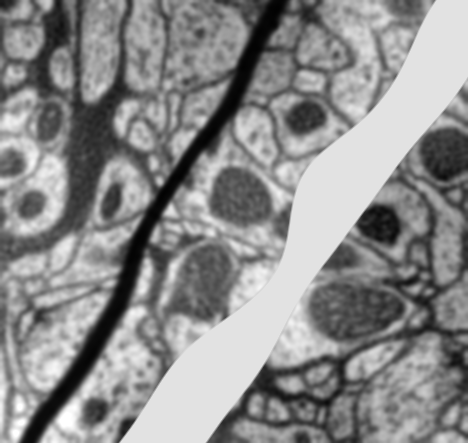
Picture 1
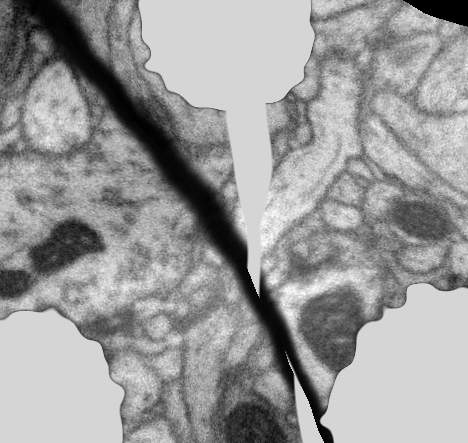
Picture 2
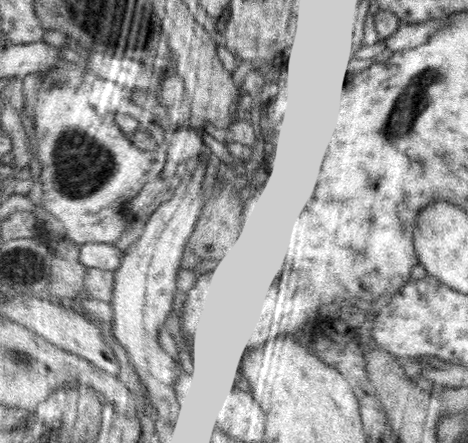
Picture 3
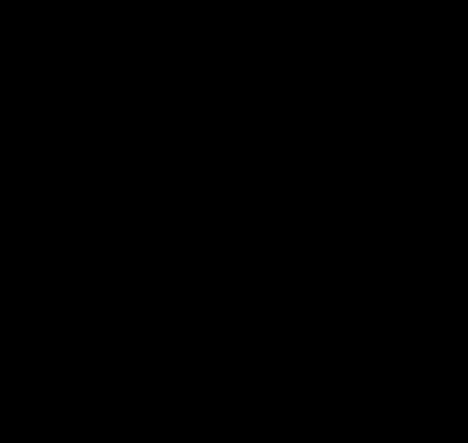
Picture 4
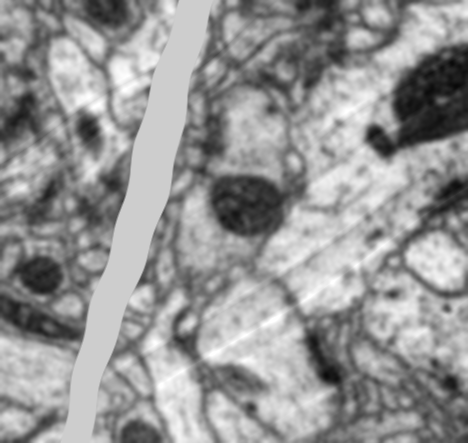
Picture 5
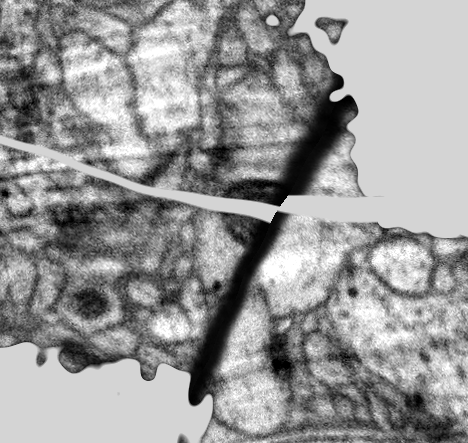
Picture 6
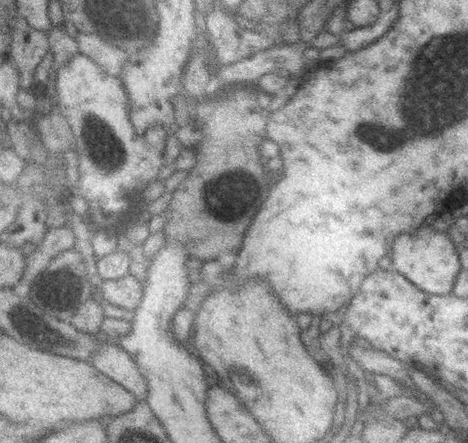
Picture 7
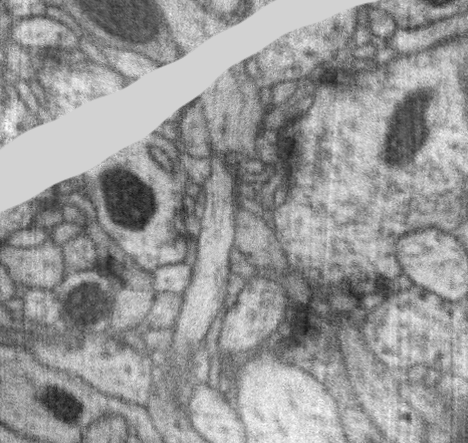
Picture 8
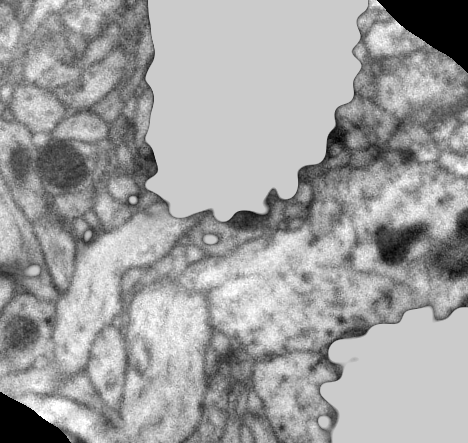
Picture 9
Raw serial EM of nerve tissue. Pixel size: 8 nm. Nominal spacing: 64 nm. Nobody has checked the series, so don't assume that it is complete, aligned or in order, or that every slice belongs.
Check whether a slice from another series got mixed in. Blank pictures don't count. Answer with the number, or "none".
1

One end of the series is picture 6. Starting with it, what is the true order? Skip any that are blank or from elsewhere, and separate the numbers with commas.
6, 5, 7, 9, 2, 3, 8

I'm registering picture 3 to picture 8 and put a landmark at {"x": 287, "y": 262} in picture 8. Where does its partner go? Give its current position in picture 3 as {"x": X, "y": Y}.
{"x": 302, "y": 269}

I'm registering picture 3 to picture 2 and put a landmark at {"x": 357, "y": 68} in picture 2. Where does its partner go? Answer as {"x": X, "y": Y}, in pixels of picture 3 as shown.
{"x": 157, "y": 425}

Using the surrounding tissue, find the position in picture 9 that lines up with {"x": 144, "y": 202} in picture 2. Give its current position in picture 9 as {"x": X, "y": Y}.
{"x": 337, "y": 262}

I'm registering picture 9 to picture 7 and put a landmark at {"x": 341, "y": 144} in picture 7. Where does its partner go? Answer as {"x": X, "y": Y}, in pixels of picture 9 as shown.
{"x": 358, "y": 234}

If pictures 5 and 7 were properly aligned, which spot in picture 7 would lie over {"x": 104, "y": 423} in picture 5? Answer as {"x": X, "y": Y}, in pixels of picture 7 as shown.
{"x": 92, "y": 427}

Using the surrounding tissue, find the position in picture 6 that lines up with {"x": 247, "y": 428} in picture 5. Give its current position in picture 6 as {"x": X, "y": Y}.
{"x": 218, "y": 435}

